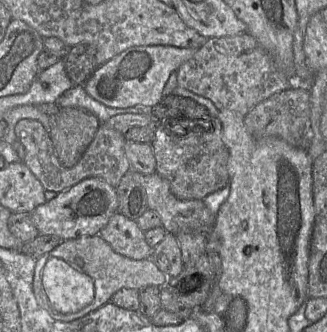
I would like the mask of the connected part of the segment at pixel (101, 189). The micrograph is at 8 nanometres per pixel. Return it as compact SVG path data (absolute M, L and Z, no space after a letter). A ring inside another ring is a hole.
M90 177L59 192L52 200L37 206L31 212L31 216L40 235L55 235L62 240L69 240L99 235L110 217L117 212L117 208L116 188L100 178Z

